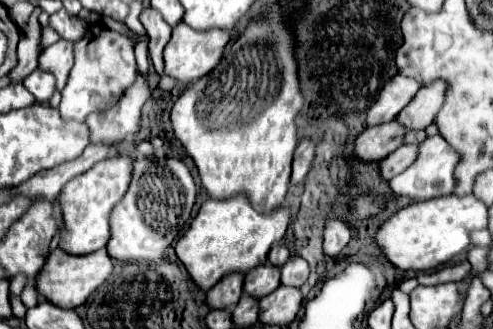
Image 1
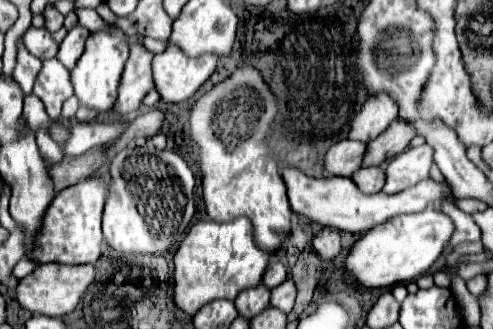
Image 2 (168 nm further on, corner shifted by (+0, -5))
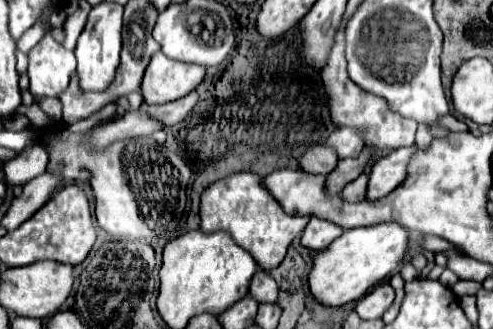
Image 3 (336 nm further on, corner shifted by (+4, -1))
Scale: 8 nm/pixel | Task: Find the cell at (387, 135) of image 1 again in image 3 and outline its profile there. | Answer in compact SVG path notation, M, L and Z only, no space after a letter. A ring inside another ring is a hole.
M315 146L309 148L303 156L301 156L301 168L305 172L311 174L331 174L335 170L335 164L339 162L337 152L331 146Z

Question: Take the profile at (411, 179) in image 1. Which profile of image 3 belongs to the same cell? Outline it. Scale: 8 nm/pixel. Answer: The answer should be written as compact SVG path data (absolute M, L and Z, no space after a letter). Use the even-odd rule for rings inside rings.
M409 146L409 148L397 148L375 160L369 174L367 198L369 200L383 198L389 192L393 192L399 184L403 184L403 180L409 174L409 162L413 154L415 154L415 146Z

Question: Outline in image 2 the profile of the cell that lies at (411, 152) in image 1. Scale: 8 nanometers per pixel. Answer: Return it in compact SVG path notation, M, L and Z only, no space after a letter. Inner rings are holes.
M373 166L373 168L359 168L351 180L357 184L357 188L365 194L375 194L375 192L381 192L383 184L385 184L385 174L379 166Z

